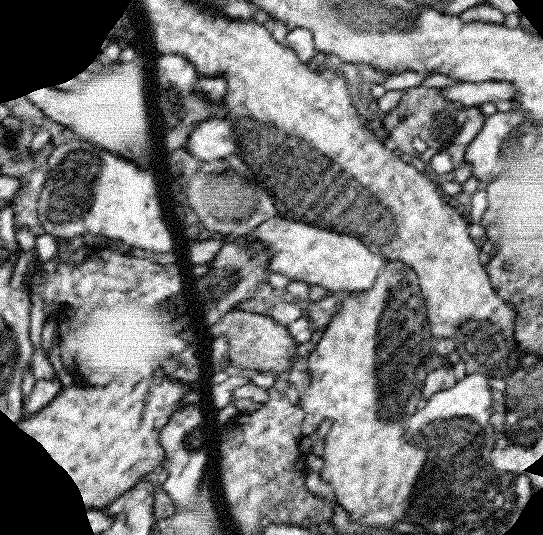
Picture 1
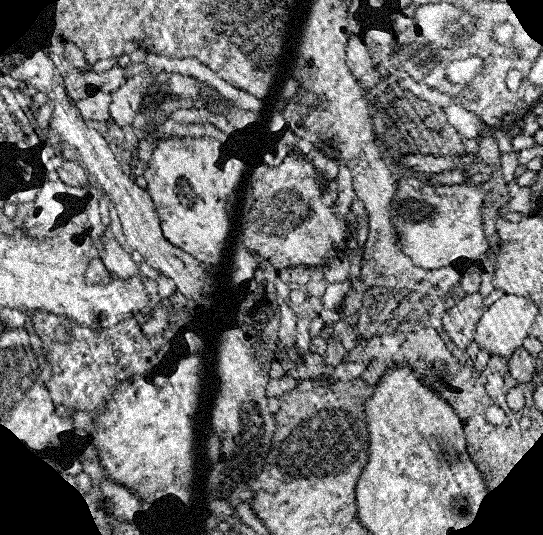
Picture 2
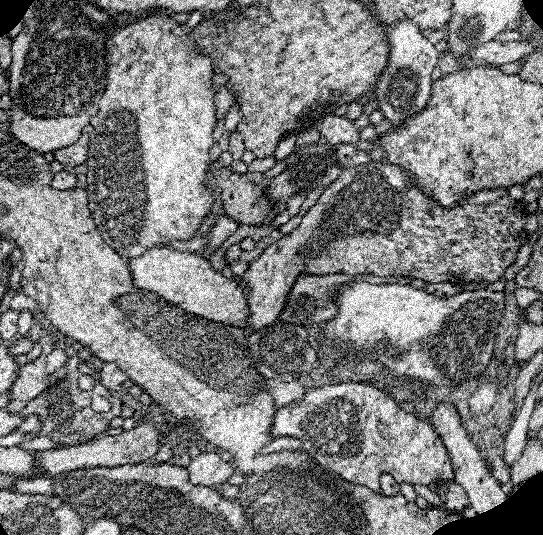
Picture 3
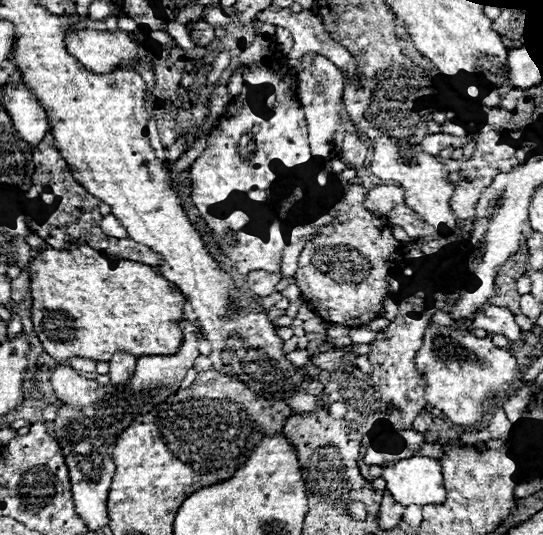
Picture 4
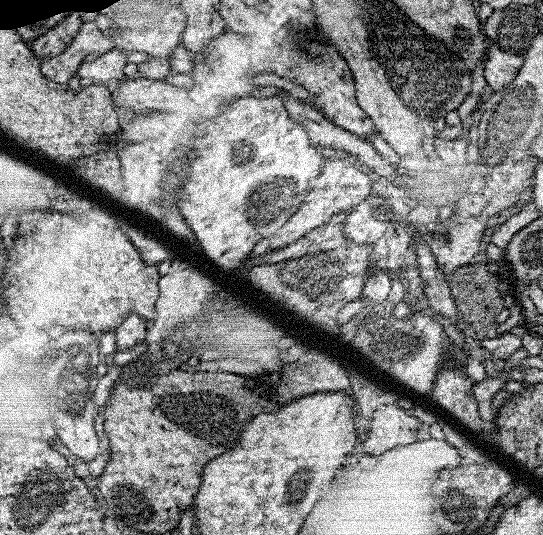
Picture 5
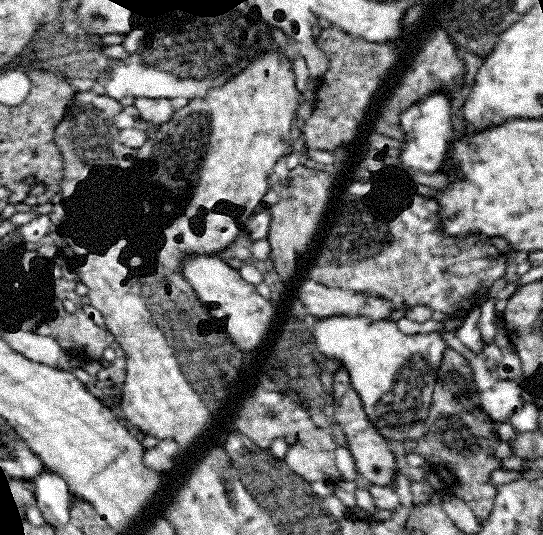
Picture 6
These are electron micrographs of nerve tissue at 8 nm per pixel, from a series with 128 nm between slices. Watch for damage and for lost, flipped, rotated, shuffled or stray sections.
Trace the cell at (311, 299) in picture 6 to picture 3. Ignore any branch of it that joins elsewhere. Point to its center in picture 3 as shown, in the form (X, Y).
(307, 302)

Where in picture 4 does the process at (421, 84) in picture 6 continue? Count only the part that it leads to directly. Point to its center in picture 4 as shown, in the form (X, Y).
(202, 436)

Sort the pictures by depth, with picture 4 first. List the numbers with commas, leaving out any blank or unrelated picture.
4, 2, 5, 3, 1, 6

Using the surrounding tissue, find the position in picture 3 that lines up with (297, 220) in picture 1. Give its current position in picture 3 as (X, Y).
(230, 324)

